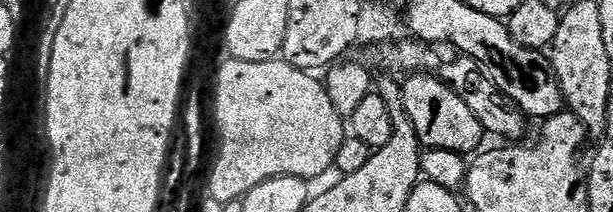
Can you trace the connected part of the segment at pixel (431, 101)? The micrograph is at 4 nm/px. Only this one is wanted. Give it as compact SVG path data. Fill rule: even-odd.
M410 74L405 79L402 84L402 105L408 118L412 118L412 126L423 149L474 154L483 147L484 130L476 114L468 110L466 103L443 80L425 74Z

